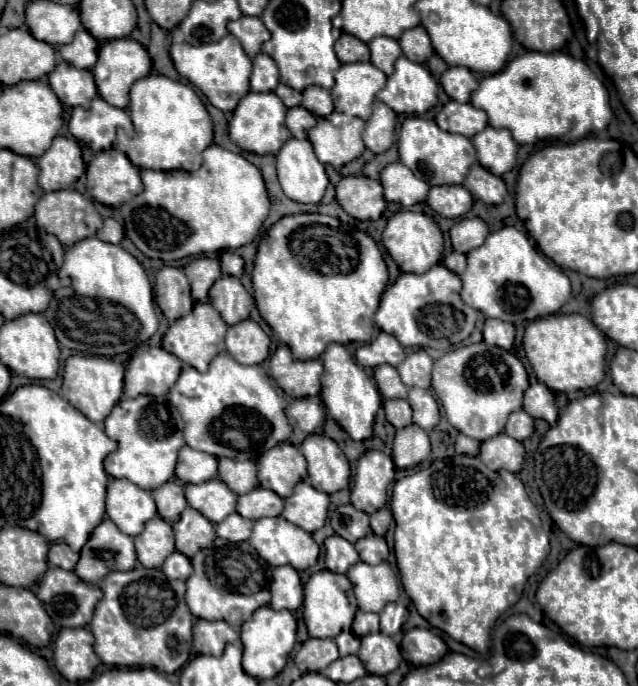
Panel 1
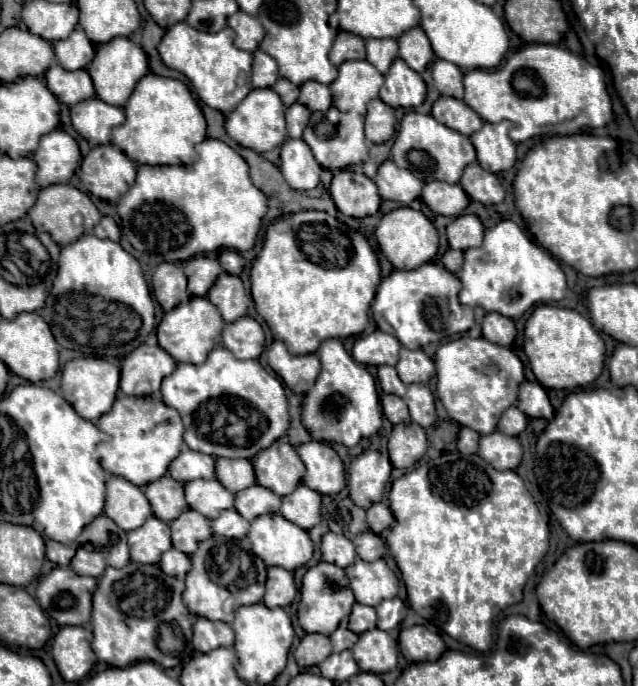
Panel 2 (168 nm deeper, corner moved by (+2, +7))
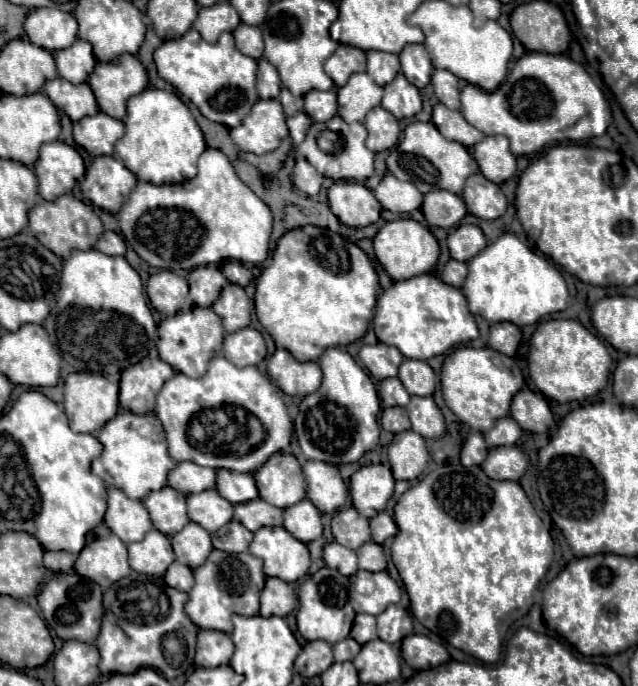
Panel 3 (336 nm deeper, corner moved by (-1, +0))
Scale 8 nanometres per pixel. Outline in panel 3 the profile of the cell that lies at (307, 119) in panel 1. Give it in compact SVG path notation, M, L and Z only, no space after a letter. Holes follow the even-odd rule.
M301 111L301 113L297 113L297 115L293 115L293 117L289 117L287 119L287 127L289 127L289 137L291 137L291 141L295 143L295 145L299 145L303 139L305 139L305 135L307 135L307 129L309 129L309 125L311 125L311 119Z

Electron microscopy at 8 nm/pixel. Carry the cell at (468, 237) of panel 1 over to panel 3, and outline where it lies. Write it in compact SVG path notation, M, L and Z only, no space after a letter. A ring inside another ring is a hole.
M461 225L449 233L447 245L449 245L453 259L467 263L479 251L485 249L487 241L485 241L483 231L477 225Z

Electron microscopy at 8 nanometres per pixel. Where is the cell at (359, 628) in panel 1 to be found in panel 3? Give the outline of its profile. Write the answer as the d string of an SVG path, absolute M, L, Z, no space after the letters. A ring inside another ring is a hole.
M357 615L353 629L351 629L351 637L359 643L365 645L367 641L377 639L377 625L375 625L375 617L373 615Z

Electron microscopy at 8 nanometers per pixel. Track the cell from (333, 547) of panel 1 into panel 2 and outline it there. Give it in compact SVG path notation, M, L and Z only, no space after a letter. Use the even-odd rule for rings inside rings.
M328 532L322 536L322 560L338 564L340 568L350 566L356 560L356 550L350 538Z

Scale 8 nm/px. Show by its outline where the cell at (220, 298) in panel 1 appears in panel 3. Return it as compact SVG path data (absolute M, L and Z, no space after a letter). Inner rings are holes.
M227 283L223 287L217 303L213 303L213 311L223 319L225 331L233 333L233 331L239 331L241 327L249 325L251 301L241 287Z

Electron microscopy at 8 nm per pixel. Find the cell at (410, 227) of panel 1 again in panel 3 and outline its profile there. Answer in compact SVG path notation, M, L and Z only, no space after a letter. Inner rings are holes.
M397 219L397 221L385 223L379 229L379 233L373 237L373 249L375 249L377 261L383 265L383 269L393 281L411 279L413 275L429 273L439 259L437 239L431 235L427 227L423 227L413 219Z

